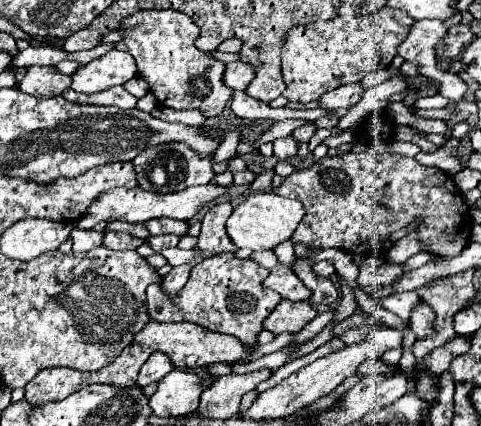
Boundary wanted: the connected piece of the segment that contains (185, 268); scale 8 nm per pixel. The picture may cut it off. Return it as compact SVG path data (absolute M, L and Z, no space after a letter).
M182 264L182 266L172 268L172 270L164 276L164 282L162 282L164 292L166 292L166 294L178 294L180 288L188 282L192 268L194 268L194 264Z

